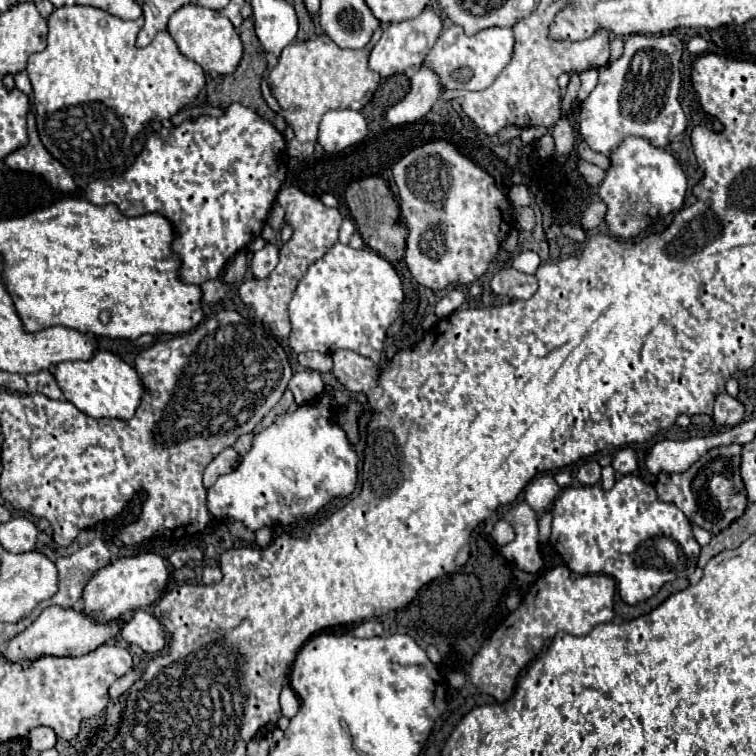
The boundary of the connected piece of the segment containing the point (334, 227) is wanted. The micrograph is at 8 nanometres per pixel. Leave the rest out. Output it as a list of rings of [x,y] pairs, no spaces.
[[[295,186],[281,188],[277,202],[285,208],[285,224],[293,228],[293,236],[287,244],[281,244],[279,264],[271,272],[271,276],[265,280],[245,280],[239,286],[239,296],[245,302],[245,306],[251,310],[251,314],[257,316],[271,330],[271,334],[275,338],[287,338],[291,332],[287,304],[289,304],[299,280],[305,276],[307,268],[337,242],[337,234],[339,234],[343,216],[337,208],[327,208],[319,198],[303,194]]]

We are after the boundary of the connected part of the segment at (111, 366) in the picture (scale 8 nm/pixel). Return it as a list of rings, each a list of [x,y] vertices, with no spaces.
[[[99,350],[91,360],[61,362],[55,368],[55,380],[71,404],[93,418],[131,418],[139,406],[143,384],[133,366],[123,362],[119,356]]]

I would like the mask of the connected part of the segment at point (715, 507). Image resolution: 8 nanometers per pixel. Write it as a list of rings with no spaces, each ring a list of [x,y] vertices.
[[[717,446],[705,452],[689,470],[685,472],[661,472],[655,482],[655,492],[659,500],[667,504],[675,504],[695,526],[701,526],[709,534],[717,536],[727,530],[739,516],[745,514],[749,500],[747,488],[739,476],[741,464],[741,446]]]

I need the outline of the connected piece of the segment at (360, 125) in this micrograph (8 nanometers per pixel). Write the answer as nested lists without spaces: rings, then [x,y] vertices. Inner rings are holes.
[[[329,110],[319,124],[319,144],[325,152],[343,152],[359,144],[368,135],[368,124],[361,112],[355,110]]]

